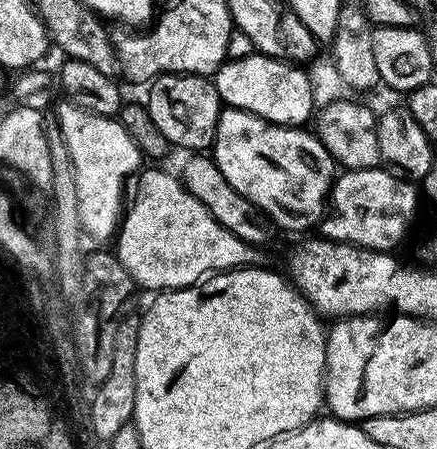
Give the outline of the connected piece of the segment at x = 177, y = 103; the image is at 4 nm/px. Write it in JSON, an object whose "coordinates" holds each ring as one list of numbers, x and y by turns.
{"coordinates":[[163,75,150,84,148,91,151,92,145,98,146,109,157,129,169,137,172,148,191,151,187,153,207,153,214,148,225,104,218,86,210,78,201,75]]}

